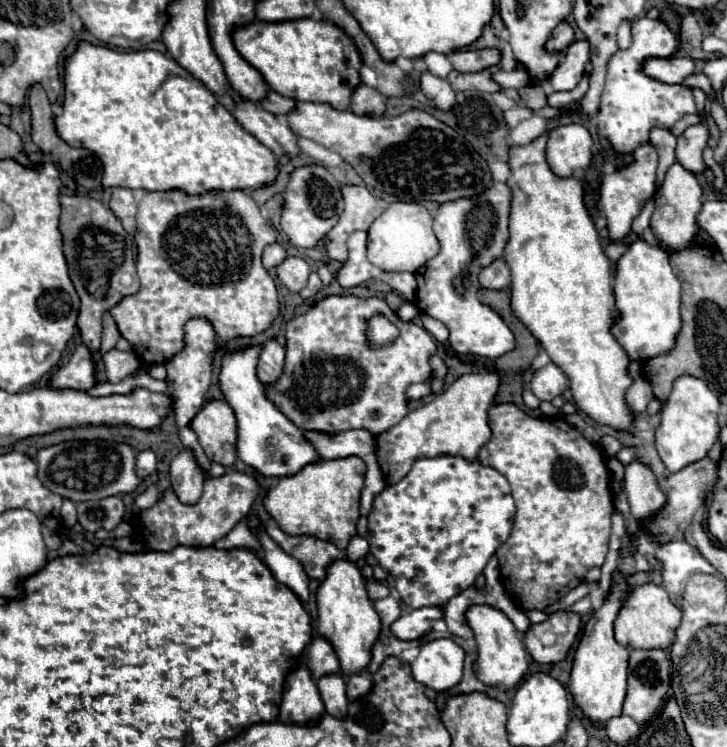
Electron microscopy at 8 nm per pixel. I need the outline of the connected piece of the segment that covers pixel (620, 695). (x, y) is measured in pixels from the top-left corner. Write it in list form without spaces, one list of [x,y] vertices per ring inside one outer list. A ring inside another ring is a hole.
[[[616,573],[612,593],[606,597],[604,605],[586,623],[580,645],[574,655],[568,687],[570,687],[574,703],[594,727],[602,727],[608,719],[622,715],[622,703],[624,703],[627,689],[628,649],[616,643],[612,623],[628,593],[630,593],[630,587],[626,585],[626,577]]]

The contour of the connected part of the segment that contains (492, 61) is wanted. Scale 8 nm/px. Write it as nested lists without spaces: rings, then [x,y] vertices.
[[[482,49],[482,51],[454,51],[448,55],[454,69],[460,73],[476,73],[488,67],[494,67],[500,63],[500,51],[498,49]]]

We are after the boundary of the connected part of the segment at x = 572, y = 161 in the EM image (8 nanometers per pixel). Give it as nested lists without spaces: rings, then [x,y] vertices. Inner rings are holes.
[[[580,123],[552,129],[546,143],[546,161],[558,177],[572,177],[592,161],[592,137]]]

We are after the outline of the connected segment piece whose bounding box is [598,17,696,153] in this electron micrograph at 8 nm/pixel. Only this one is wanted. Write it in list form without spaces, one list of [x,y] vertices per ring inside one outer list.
[[[642,17],[634,21],[632,35],[634,35],[632,45],[624,51],[618,51],[608,63],[606,87],[598,111],[598,135],[606,137],[616,153],[632,153],[636,145],[644,145],[650,141],[650,131],[654,127],[672,129],[672,125],[682,115],[696,113],[692,89],[682,85],[660,83],[642,71],[644,61],[676,53],[678,39],[674,37],[674,33],[660,19],[652,21],[648,17]]]

